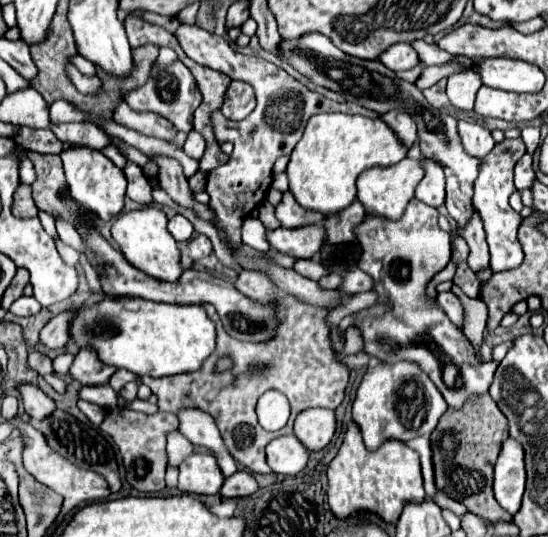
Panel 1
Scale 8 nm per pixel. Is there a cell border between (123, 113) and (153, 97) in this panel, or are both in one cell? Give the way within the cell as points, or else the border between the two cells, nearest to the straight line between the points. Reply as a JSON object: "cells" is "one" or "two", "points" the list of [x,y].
{"cells":"two","points":[[124,101],[130,105],[130,108],[139,111],[155,112],[156,114],[159,114],[160,116],[167,118],[179,131],[182,131],[187,135]]}

